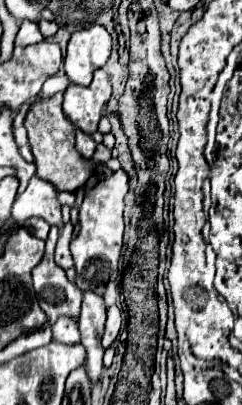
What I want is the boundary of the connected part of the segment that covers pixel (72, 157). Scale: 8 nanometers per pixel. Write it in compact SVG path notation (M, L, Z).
M62 92L34 102L30 106L28 114L26 114L24 128L28 130L28 144L30 144L30 150L34 154L34 164L36 164L36 176L38 178L42 178L46 182L52 182L52 186L56 186L58 192L76 190L76 188L86 184L86 180L94 172L96 164L92 160L84 160L78 154L78 150L74 148L76 128L62 114Z

